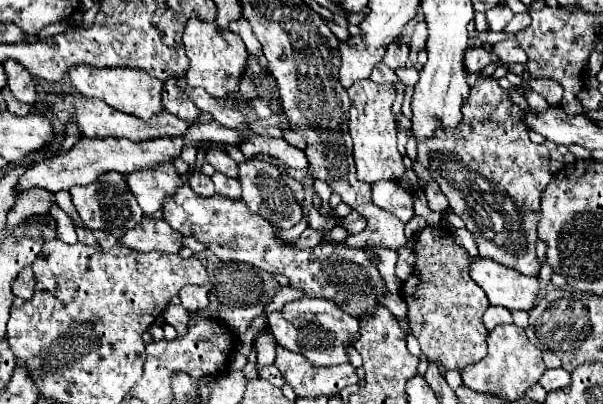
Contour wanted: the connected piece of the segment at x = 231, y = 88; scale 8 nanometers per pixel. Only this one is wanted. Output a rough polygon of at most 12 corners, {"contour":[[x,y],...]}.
{"contour":[[192,18],[184,30],[190,88],[236,94],[242,38]]}

